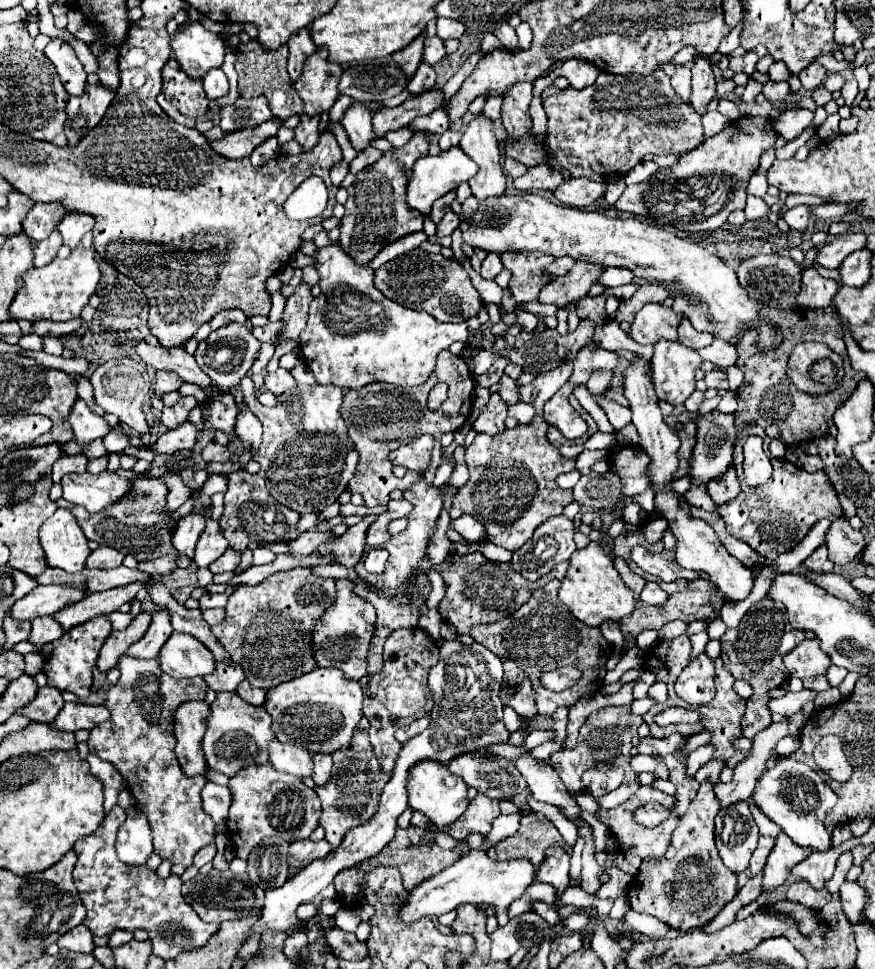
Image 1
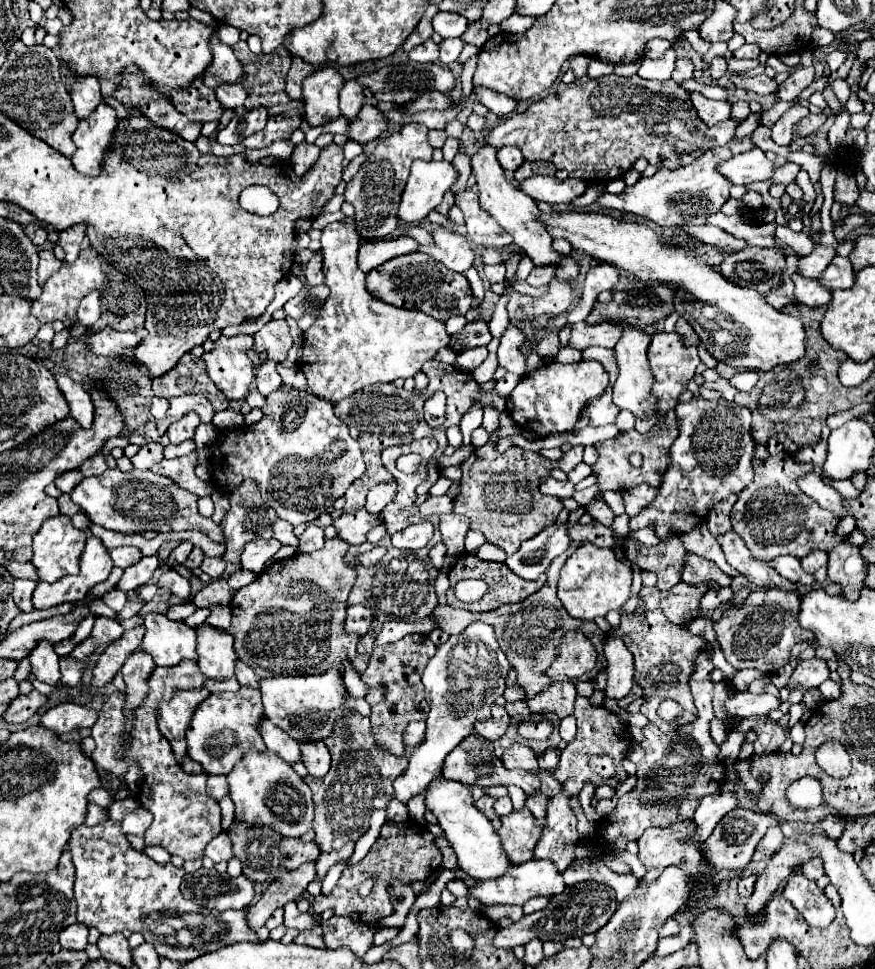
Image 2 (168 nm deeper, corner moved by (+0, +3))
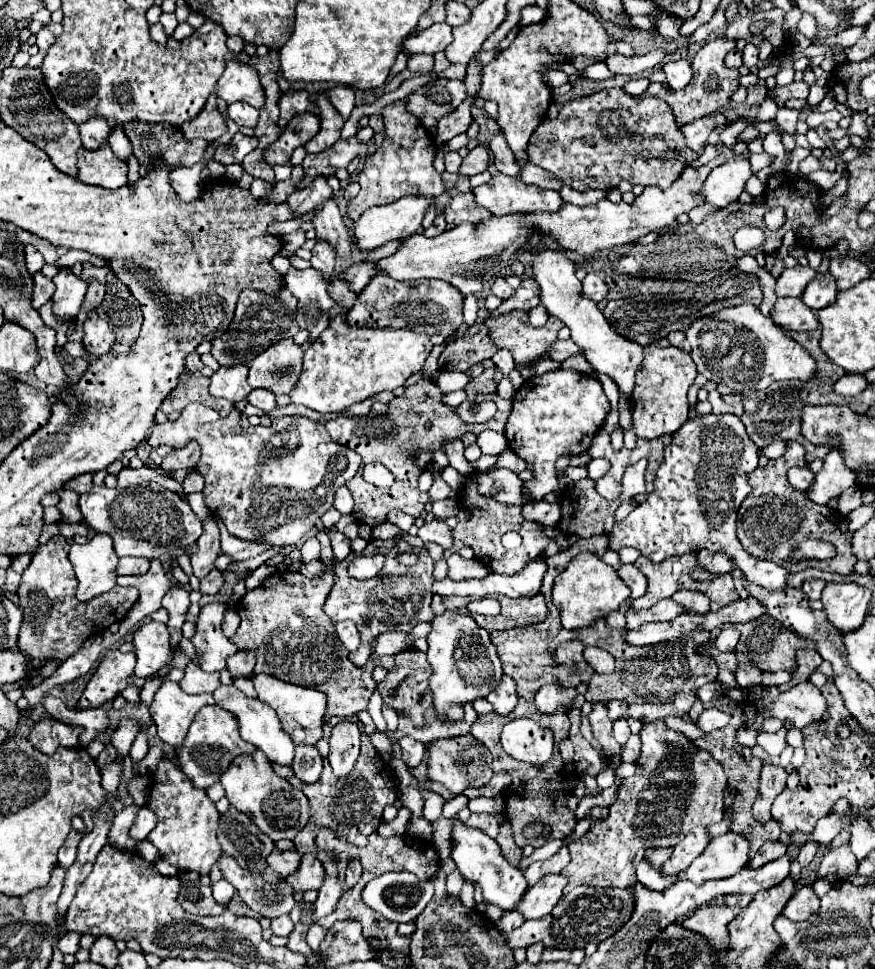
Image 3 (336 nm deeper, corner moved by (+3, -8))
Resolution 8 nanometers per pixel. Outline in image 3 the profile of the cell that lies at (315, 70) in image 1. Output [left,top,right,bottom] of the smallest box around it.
[304,94,344,154]

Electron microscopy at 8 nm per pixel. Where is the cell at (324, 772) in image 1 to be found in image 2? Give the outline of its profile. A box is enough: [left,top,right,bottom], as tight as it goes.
[301,741,331,777]

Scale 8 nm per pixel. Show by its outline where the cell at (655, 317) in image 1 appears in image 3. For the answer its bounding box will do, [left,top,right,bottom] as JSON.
[548,340,582,360]

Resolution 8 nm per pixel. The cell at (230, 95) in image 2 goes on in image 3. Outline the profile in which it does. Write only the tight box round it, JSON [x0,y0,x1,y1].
[228,102,258,128]

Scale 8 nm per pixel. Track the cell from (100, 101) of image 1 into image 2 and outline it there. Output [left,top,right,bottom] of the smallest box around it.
[71,103,117,175]

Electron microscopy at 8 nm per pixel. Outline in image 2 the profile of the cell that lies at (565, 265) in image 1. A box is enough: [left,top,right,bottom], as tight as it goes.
[527,267,555,287]

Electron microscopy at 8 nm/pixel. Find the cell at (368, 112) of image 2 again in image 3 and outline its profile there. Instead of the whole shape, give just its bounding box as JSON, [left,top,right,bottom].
[296,138,368,190]

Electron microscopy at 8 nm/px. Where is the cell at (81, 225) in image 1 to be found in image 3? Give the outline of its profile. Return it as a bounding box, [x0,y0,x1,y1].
[52,268,86,322]

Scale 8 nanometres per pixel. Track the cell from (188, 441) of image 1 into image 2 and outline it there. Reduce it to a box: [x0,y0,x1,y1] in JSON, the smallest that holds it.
[131,441,165,469]

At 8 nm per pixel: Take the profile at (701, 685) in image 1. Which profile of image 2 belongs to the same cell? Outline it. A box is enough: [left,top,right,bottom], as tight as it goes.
[597,651,725,849]

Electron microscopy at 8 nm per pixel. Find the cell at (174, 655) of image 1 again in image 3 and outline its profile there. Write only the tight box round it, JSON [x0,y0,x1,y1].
[132,622,190,678]

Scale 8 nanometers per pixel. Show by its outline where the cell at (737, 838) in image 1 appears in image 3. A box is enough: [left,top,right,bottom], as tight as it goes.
[684,832,748,882]

